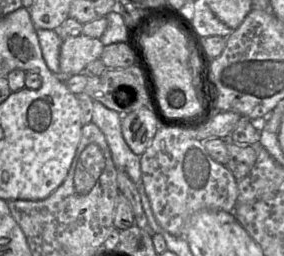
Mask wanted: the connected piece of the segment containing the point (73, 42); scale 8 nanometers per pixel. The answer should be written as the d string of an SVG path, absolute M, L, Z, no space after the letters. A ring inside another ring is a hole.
M83 34L63 40L59 55L61 76L81 74L87 64L100 58L104 47L99 38L90 38Z

